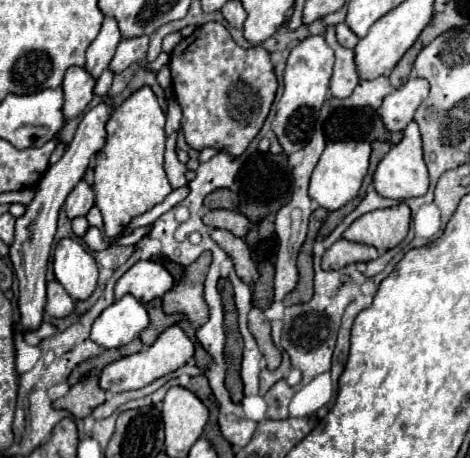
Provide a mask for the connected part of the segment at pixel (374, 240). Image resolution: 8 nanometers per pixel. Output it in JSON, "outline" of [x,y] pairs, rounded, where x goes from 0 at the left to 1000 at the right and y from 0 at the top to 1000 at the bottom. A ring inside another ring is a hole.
{"outline":[[[851,443],[843,452],[787,461],[762,474],[732,504],[728,517],[740,526],[791,535],[809,552],[821,552],[868,513],[868,496],[872,496],[872,452],[864,443]]]}

